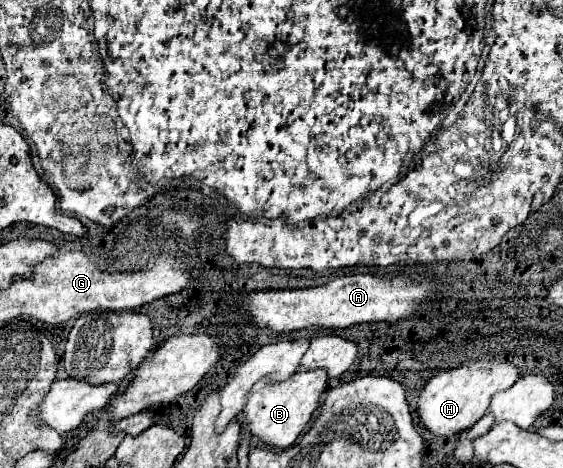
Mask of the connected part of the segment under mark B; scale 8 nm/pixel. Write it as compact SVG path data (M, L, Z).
M325 369L297 371L293 377L285 381L257 381L253 385L249 401L243 409L243 431L253 433L267 445L275 447L291 447L297 437L309 427L319 407L319 397L329 383L329 375Z

